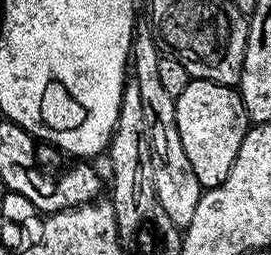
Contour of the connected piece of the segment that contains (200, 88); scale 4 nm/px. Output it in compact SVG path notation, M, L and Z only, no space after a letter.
M191 79L188 89L184 89L184 93L180 93L180 97L174 101L176 105L176 129L180 129L180 141L184 141L184 153L188 153L188 162L192 164L193 171L200 181L200 185L204 189L209 189L220 185L220 181L224 181L224 177L228 177L228 169L232 169L232 161L236 161L236 153L240 153L240 145L244 141L248 128L251 126L250 118L246 116L246 110L242 104L242 96L235 88L225 87L219 83L212 81L204 81L203 79Z

